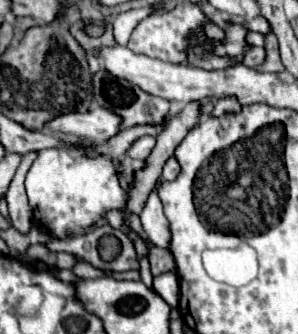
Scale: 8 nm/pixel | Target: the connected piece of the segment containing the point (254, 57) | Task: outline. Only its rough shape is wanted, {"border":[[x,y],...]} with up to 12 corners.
{"border":[[250,46],[240,64],[254,68],[264,60],[264,48]]}

